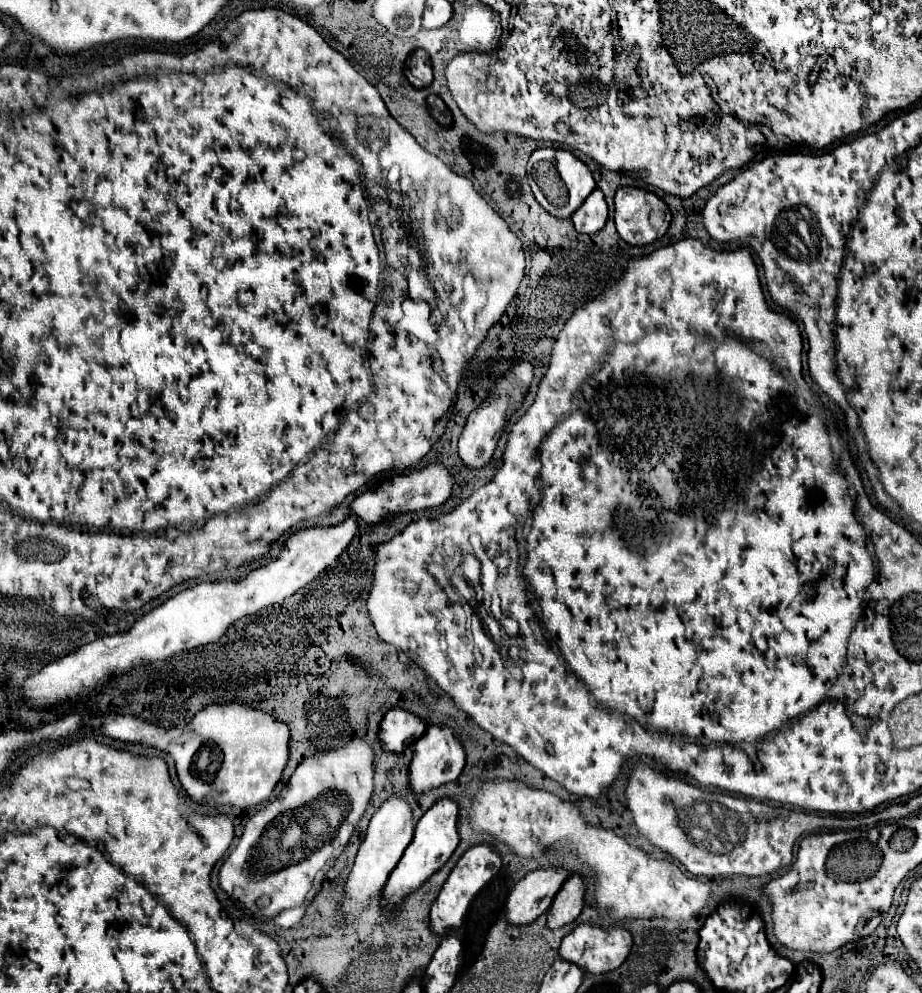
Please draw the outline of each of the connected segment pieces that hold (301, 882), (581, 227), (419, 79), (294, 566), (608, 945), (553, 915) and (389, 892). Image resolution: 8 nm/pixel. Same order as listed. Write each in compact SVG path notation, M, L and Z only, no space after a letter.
M353 738L337 750L301 762L289 778L287 790L281 790L275 802L263 806L245 824L237 848L219 870L221 888L257 918L269 918L283 928L297 926L321 890L325 872L345 850L367 810L373 774L375 752L363 738Z
M595 188L593 194L589 194L589 198L581 204L581 210L577 210L577 214L571 216L571 220L577 232L583 234L599 232L607 222L607 202L603 192Z
M415 50L409 54L405 60L405 76L415 88L425 88L433 80L433 70L431 70L431 60L425 50Z
M349 516L345 522L327 528L303 528L289 536L285 548L277 560L271 560L267 566L251 570L239 582L201 582L193 588L187 588L161 606L153 608L149 614L139 618L127 634L115 634L91 644L81 646L73 654L45 666L41 672L25 680L23 690L29 708L45 708L55 702L67 700L71 696L91 694L95 686L103 686L113 672L125 672L139 662L157 662L165 660L175 652L191 650L197 646L207 646L217 642L227 628L249 614L259 612L271 604L277 604L309 582L313 582L319 572L331 566L349 546L349 542L359 532L359 520Z
M585 922L585 924L579 924L571 934L567 934L563 938L561 948L559 948L559 956L567 962L581 966L585 972L601 974L601 972L609 972L609 970L619 968L625 962L625 958L629 956L631 948L633 948L633 936L625 926L605 928L605 926Z
M573 874L555 896L547 914L547 926L557 928L573 922L585 906L585 890L585 878L581 874Z
M441 798L441 802L435 802L423 818L415 826L415 836L407 850L403 852L397 868L387 880L385 886L385 902L387 904L399 904L409 892L417 890L433 872L437 872L449 856L455 852L459 844L459 830L457 830L457 820L459 820L459 804L453 798Z

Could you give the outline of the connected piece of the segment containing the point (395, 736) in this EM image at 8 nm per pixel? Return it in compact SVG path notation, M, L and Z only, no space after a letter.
M393 708L381 722L381 742L391 752L403 752L415 744L427 730L427 724L405 708Z

